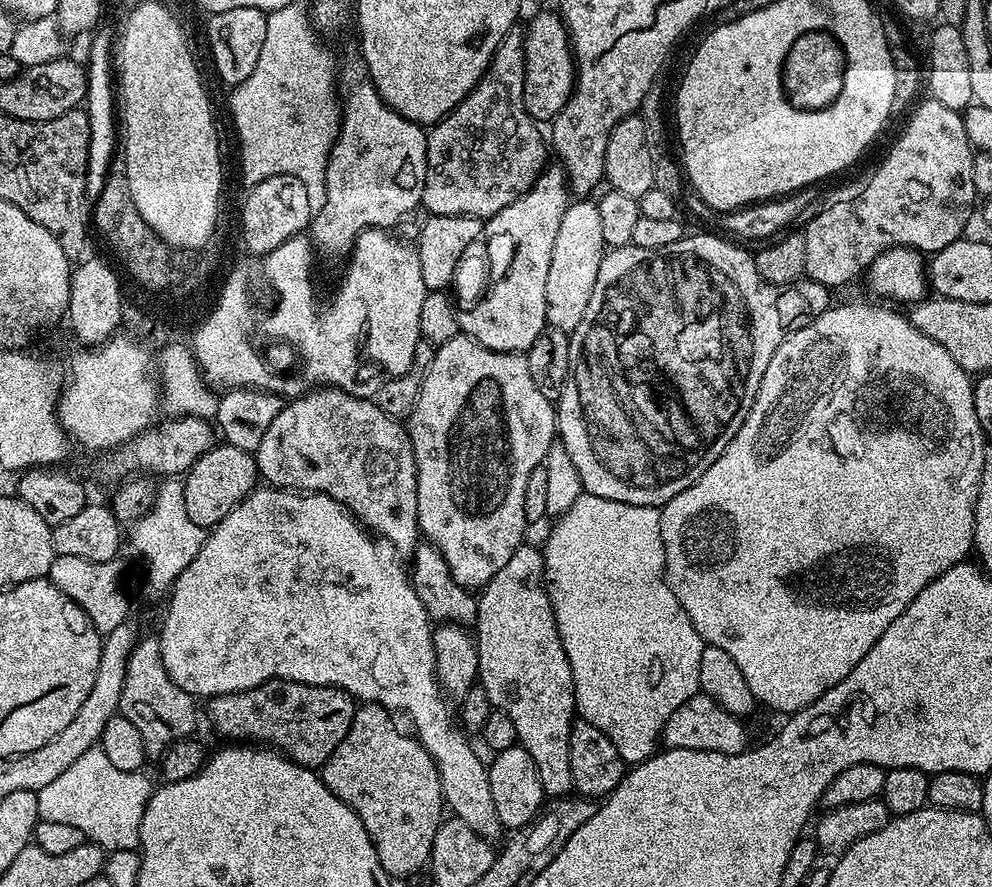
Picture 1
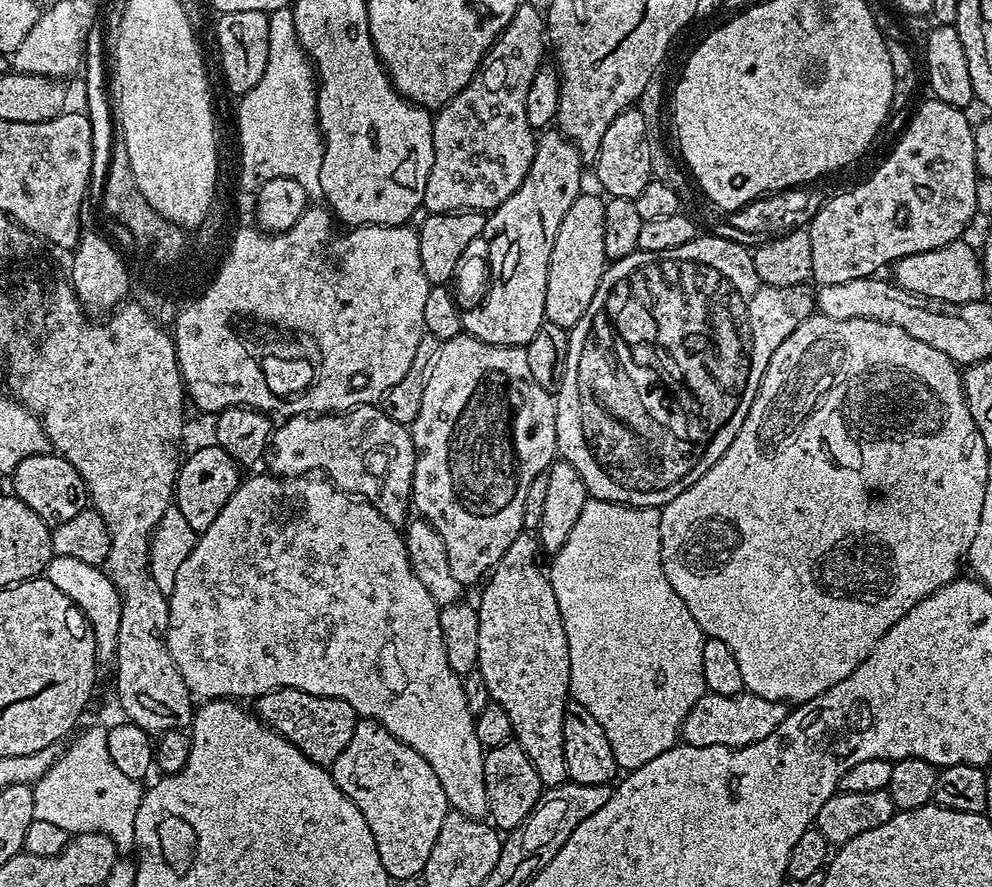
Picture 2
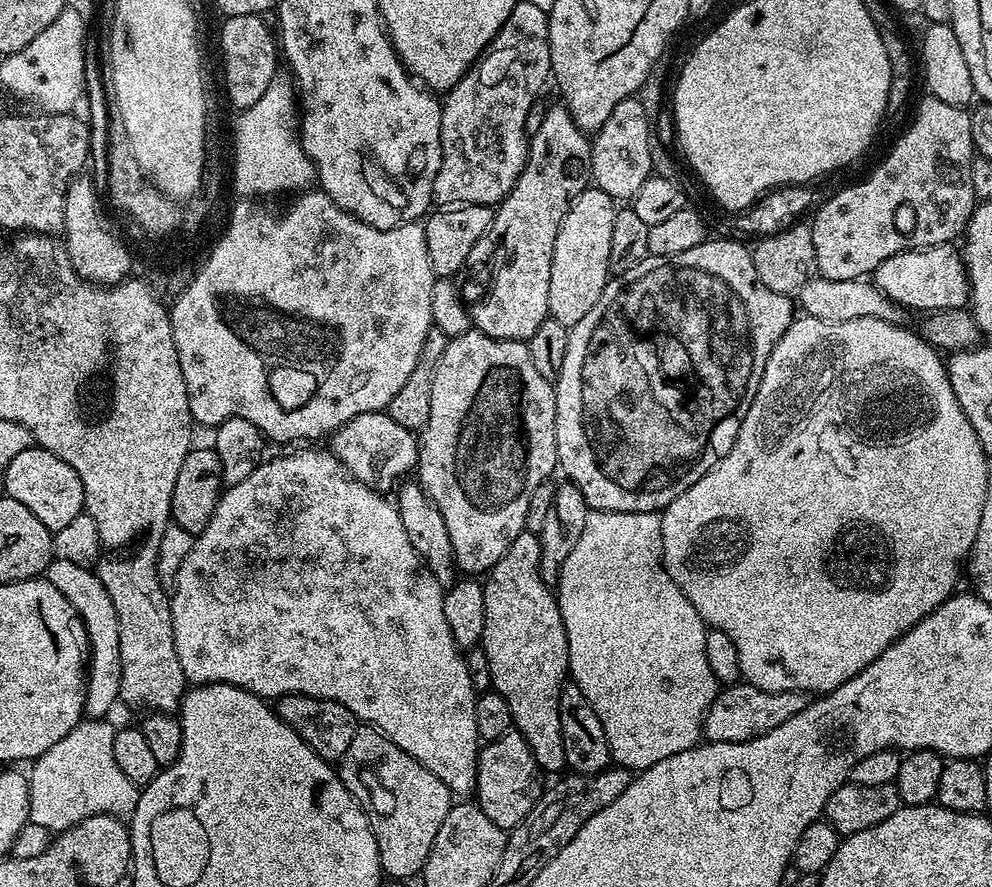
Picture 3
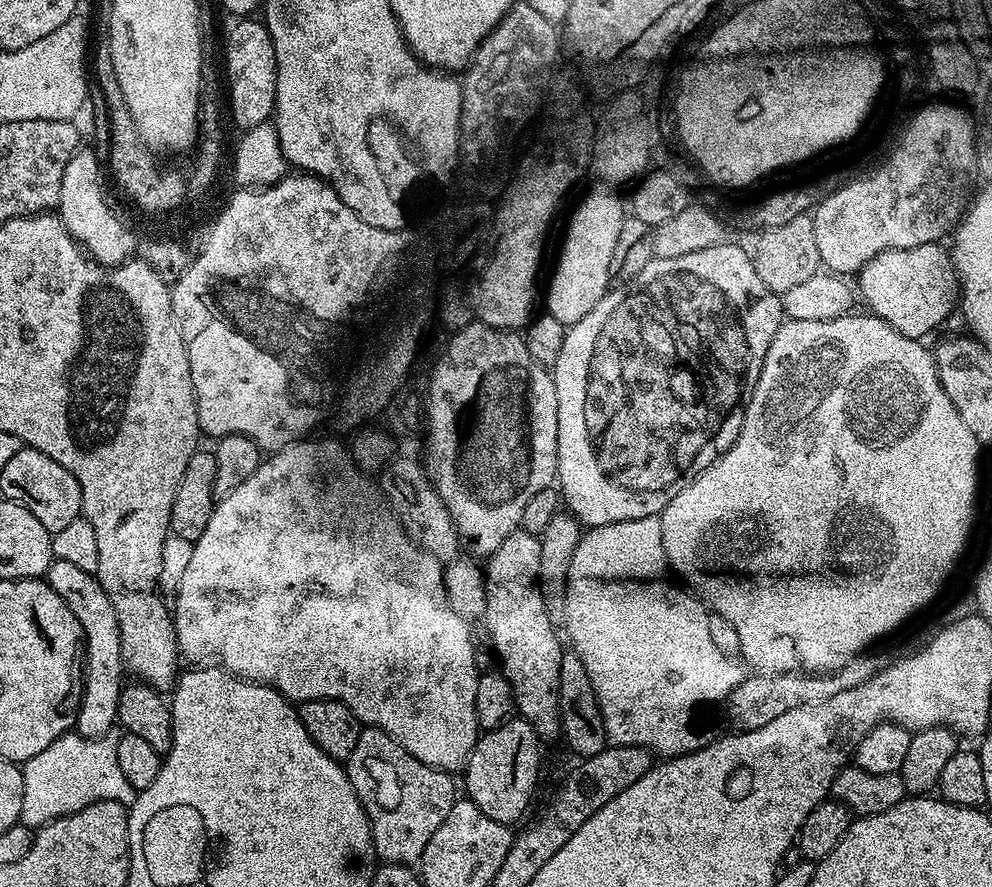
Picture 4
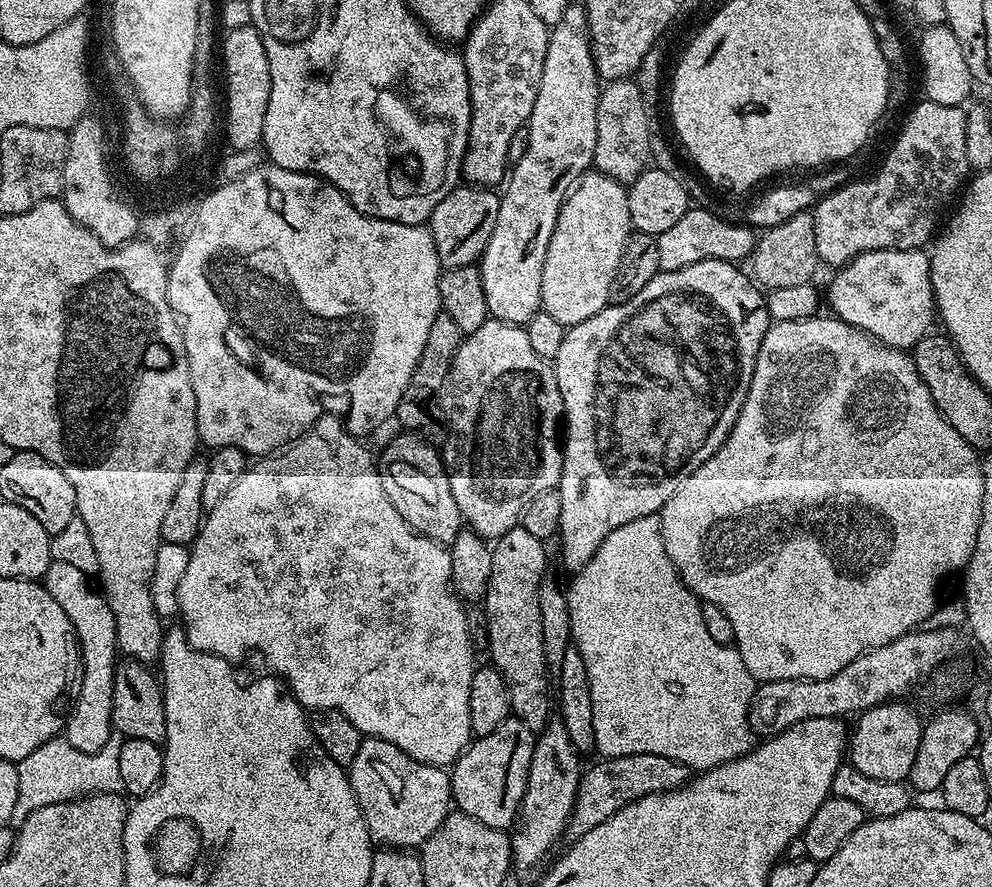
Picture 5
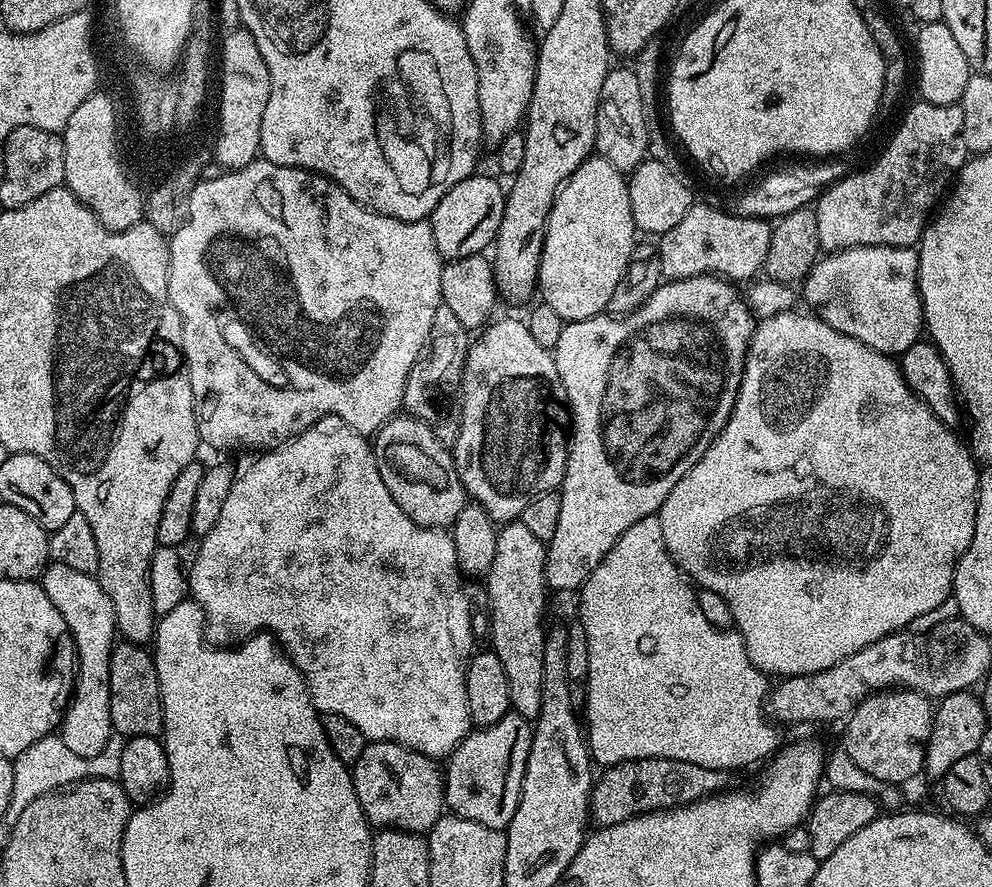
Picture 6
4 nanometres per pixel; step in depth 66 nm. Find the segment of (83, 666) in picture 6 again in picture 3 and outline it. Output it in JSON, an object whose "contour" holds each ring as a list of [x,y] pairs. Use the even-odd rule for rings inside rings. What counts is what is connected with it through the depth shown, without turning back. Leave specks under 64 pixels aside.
{"contour":[[[53,559],[48,566],[46,579],[58,590],[62,590],[62,594],[66,594],[70,606],[74,606],[74,610],[82,618],[84,629],[88,635],[89,653],[84,685],[84,716],[88,718],[107,717],[108,711],[120,700],[120,683],[122,682],[122,654],[118,646],[118,610],[114,610],[114,602],[110,602],[110,594],[106,592],[106,586],[102,586],[100,577],[96,575],[93,569],[74,566],[74,562],[62,562]]]}

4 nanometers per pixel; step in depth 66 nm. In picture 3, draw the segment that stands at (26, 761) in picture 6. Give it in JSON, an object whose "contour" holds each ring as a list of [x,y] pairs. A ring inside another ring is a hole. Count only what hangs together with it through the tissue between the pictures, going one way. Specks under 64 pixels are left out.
{"contour":[[[84,718],[75,724],[50,750],[37,756],[28,776],[29,821],[59,834],[91,816],[131,817],[141,789],[122,774],[114,762],[114,734],[117,725],[108,718]]]}

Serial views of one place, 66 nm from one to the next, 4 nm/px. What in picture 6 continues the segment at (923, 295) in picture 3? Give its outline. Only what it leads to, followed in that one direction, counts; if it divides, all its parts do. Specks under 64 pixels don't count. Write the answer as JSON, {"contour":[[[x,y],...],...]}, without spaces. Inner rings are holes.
{"contour":[[[858,246],[821,255],[802,281],[803,303],[805,300],[809,304],[807,307],[834,330],[854,337],[858,342],[884,353],[885,356],[899,357],[901,352],[910,350],[910,346],[921,339],[924,328],[916,254],[915,247]]]}

